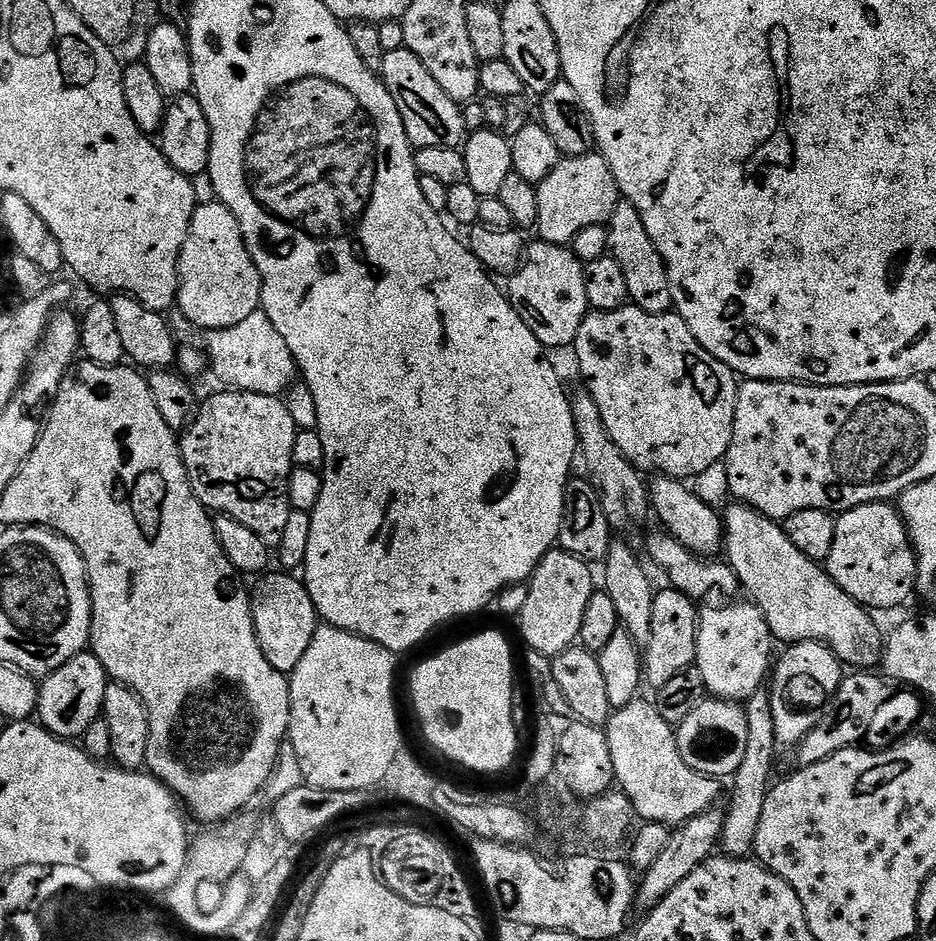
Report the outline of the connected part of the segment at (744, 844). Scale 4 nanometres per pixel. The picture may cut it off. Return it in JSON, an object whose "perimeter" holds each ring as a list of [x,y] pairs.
{"perimeter":[[[761,690],[756,692],[746,702],[746,711],[748,714],[748,741],[746,742],[746,754],[742,758],[742,766],[738,766],[734,777],[736,789],[732,792],[732,801],[728,804],[728,812],[723,813],[724,829],[720,832],[718,841],[719,847],[727,855],[737,858],[744,858],[753,851],[756,834],[758,832],[758,818],[762,816],[762,806],[768,797],[770,779],[768,775],[772,772],[772,754],[778,750],[776,735],[774,734],[774,722],[772,718],[772,697],[767,691]]]}

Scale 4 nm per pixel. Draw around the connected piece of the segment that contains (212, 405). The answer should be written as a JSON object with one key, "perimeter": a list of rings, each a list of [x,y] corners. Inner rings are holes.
{"perimeter":[[[220,391],[224,392],[214,393],[205,404],[203,401],[195,409],[190,423],[179,437],[180,457],[188,471],[190,486],[198,502],[202,502],[209,513],[223,514],[242,522],[242,526],[250,526],[250,530],[254,530],[254,534],[258,534],[258,538],[262,538],[269,549],[279,549],[286,522],[290,522],[290,514],[294,511],[288,502],[288,479],[294,467],[292,451],[298,425],[280,396]]]}

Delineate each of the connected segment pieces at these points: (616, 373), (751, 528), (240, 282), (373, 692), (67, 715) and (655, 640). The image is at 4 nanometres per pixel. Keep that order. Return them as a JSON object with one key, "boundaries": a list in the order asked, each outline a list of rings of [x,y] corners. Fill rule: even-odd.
{"boundaries":[[[[635,306],[615,308],[609,312],[589,311],[576,335],[574,351],[576,351],[576,360],[580,363],[580,372],[584,375],[585,382],[588,383],[585,384],[586,390],[592,395],[598,406],[598,414],[602,414],[602,422],[610,434],[610,438],[614,438],[614,446],[618,446],[618,450],[622,450],[622,454],[637,468],[648,474],[663,474],[674,476],[677,480],[687,481],[689,478],[701,476],[703,472],[710,470],[710,466],[723,461],[724,455],[728,453],[730,438],[734,434],[734,410],[736,409],[738,377],[732,369],[727,368],[721,360],[713,358],[696,341],[690,326],[686,326],[684,319],[677,316],[675,311],[664,314],[650,314]]],[[[729,503],[722,512],[722,552],[723,555],[728,555],[726,563],[740,580],[741,589],[752,595],[749,596],[751,603],[755,604],[766,618],[773,637],[779,641],[788,640],[784,642],[817,640],[840,659],[841,665],[848,667],[849,664],[852,667],[849,669],[852,670],[872,670],[875,669],[872,668],[875,664],[877,667],[881,663],[882,632],[880,636],[875,622],[872,621],[873,613],[850,594],[843,592],[817,561],[806,558],[806,554],[802,554],[802,550],[798,550],[798,546],[790,542],[777,521],[756,512],[747,504]]],[[[225,204],[199,205],[192,215],[186,242],[180,247],[178,309],[199,330],[238,326],[260,308],[262,278],[248,253],[244,235]]],[[[331,626],[317,627],[306,654],[302,654],[302,662],[290,673],[288,693],[290,694],[290,718],[288,719],[287,739],[294,744],[294,751],[304,775],[304,784],[310,787],[321,788],[326,791],[350,791],[375,789],[384,775],[385,768],[393,761],[393,753],[402,741],[400,735],[400,716],[396,713],[396,660],[397,657],[390,650],[378,646],[353,632]]],[[[92,651],[79,652],[77,656],[70,658],[70,662],[58,666],[58,670],[43,677],[38,705],[39,723],[61,738],[83,737],[85,730],[95,720],[101,719],[109,683],[108,671]]],[[[675,590],[657,591],[652,610],[652,633],[642,656],[642,676],[652,690],[658,690],[679,672],[691,669],[696,659],[697,605],[693,599]]]]}

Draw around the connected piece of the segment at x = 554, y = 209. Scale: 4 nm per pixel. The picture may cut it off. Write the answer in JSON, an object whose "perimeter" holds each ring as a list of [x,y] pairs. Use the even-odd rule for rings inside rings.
{"perimeter":[[[593,150],[581,156],[561,159],[550,174],[536,185],[538,218],[534,225],[539,239],[551,244],[571,245],[575,236],[588,226],[607,225],[608,219],[622,202],[620,187],[614,174],[601,156]]]}

